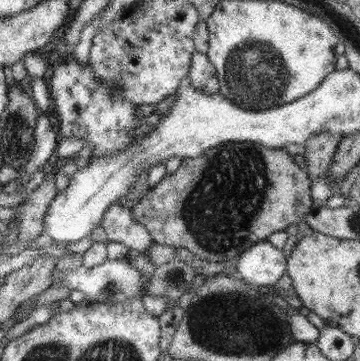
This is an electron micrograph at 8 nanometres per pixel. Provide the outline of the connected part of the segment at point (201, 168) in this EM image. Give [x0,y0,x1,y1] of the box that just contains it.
[131,142,311,263]

